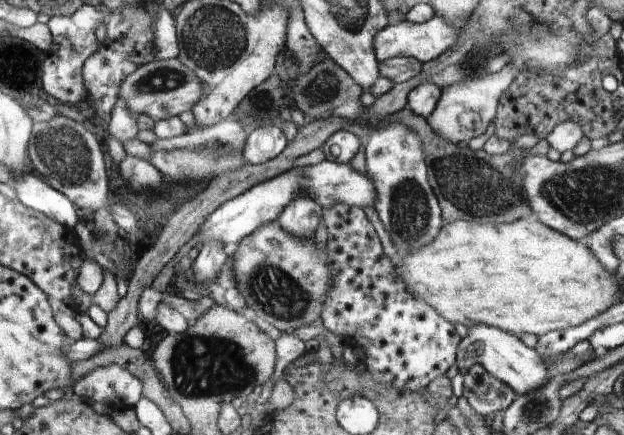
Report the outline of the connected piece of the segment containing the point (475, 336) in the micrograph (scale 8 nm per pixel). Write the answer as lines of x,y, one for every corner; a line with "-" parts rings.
484,323
472,325
461,343
457,352
457,365
459,372
466,375
474,365
482,365
493,377
510,385
516,395
526,395
530,391
542,389
550,381
546,361
530,348
518,335
508,333
500,327
490,327

